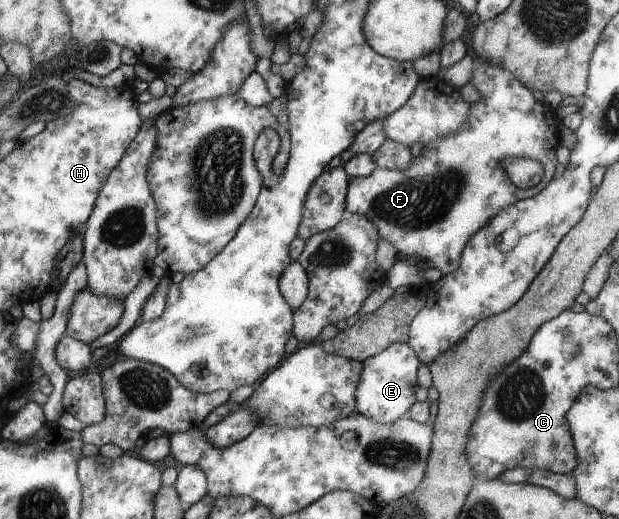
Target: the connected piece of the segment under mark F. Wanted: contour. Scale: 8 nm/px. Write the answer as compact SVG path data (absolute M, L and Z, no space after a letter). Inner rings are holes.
M476 58L471 83L482 93L482 100L472 103L471 111L461 129L454 137L443 137L424 147L422 154L406 171L381 169L379 166L371 175L349 179L345 196L348 214L363 214L379 228L381 238L394 244L398 258L406 259L421 269L438 268L444 275L457 271L462 262L463 250L475 235L493 216L506 207L529 199L543 191L554 178L558 126L562 124L558 110L538 102L528 88L508 69L501 69L488 61ZM512 157L539 160L544 169L543 179L532 188L520 189L507 175L504 162Z

